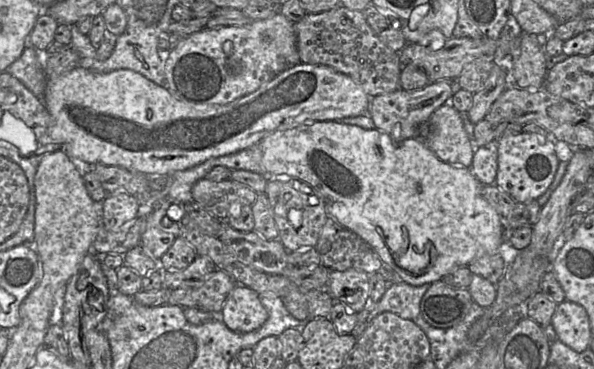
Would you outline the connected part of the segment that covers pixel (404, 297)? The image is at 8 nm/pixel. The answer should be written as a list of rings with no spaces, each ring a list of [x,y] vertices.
[[[390,282],[384,295],[376,302],[371,302],[371,310],[364,324],[351,332],[356,339],[360,337],[369,322],[382,312],[392,312],[403,319],[414,320],[421,314],[420,303],[431,284],[413,286],[406,282]]]

